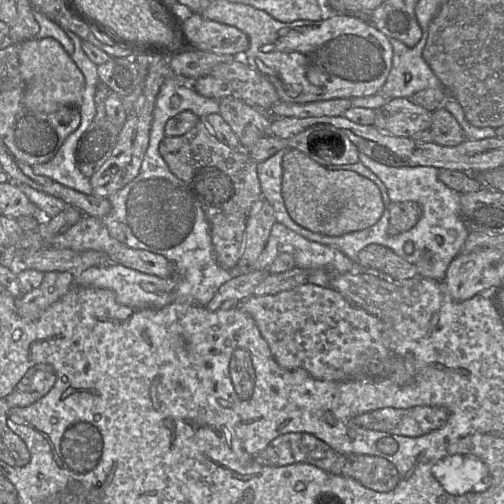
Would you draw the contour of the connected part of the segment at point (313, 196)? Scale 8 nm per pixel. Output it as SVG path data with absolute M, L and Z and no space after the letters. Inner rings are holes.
M289 149L282 159L281 194L289 216L301 227L328 236L340 236L374 225L385 209L378 186L350 170L329 170L297 149Z

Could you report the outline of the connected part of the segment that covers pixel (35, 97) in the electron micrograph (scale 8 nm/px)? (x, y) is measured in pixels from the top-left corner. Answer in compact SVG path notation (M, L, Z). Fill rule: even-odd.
M51 37L24 41L19 46L19 71L24 82L24 106L35 113L49 114L64 106L80 107L85 78L62 45Z

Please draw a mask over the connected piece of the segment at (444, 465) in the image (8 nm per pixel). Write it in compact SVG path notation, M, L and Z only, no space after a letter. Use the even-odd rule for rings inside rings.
M455 454L432 467L435 479L452 495L483 492L490 485L489 469L479 458Z

